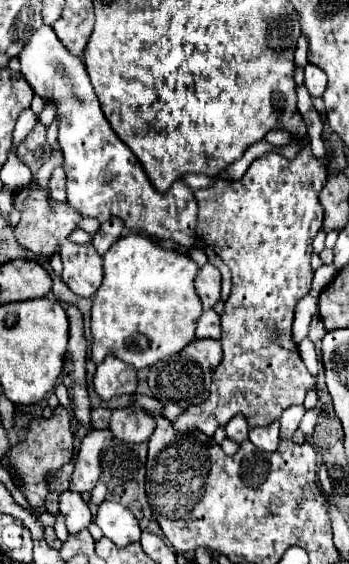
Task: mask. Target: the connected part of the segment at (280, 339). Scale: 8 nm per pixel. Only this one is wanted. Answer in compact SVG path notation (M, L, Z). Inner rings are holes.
M307 146L305 150L301 150L297 154L295 160L287 160L285 156L281 154L267 154L265 158L259 158L255 160L249 170L243 174L241 180L237 182L229 182L229 180L221 180L217 178L213 182L213 186L209 188L201 188L195 192L195 198L199 200L199 222L197 222L197 238L211 246L213 252L231 268L231 274L233 274L233 288L231 288L231 294L229 298L225 300L225 310L221 314L221 344L223 344L223 360L221 364L215 368L213 372L213 382L211 382L211 390L209 390L209 398L203 402L203 404L197 404L197 406L189 406L185 408L185 412L181 412L175 420L173 420L173 428L175 432L179 434L187 434L187 432L203 432L207 436L213 436L215 430L219 426L225 426L233 416L241 414L245 416L249 428L259 428L259 426L269 426L273 424L275 420L281 418L283 410L293 406L293 404L303 404L305 400L305 394L311 390L311 388L317 388L317 378L309 374L309 370L305 368L301 356L299 356L299 350L297 350L297 344L293 340L293 332L291 332L291 326L293 326L293 316L295 316L295 304L299 302L299 298L303 298L309 290L311 290L311 280L313 280L313 268L311 268L311 254L313 254L313 238L317 236L317 232L321 230L323 226L323 208L319 204L319 190L323 188L327 180L327 160L317 160L311 152L311 148Z

